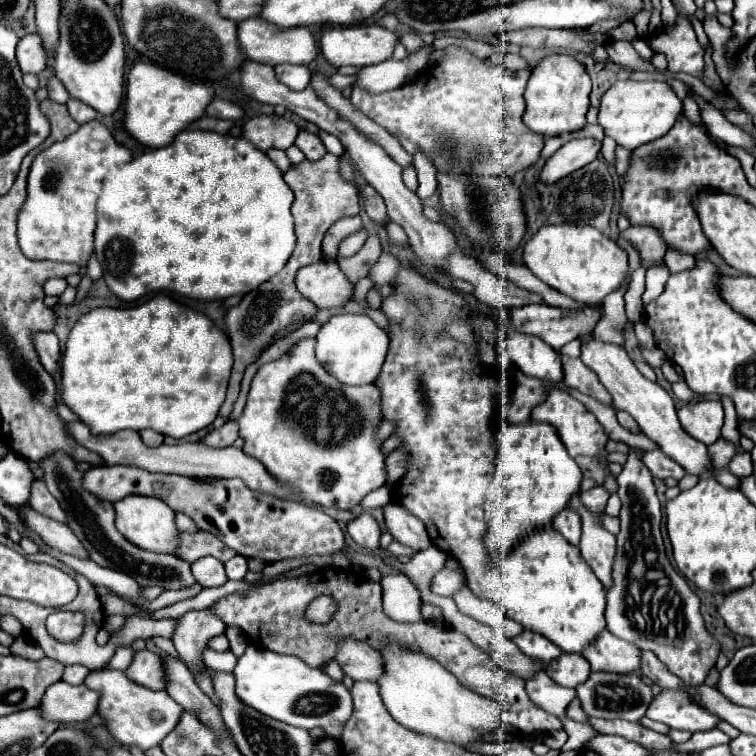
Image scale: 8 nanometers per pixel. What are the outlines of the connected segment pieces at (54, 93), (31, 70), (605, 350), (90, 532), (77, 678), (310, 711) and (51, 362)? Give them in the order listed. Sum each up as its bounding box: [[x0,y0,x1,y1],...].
[[48,76,68,104],[16,34,50,74],[580,336,714,478],[30,452,196,590],[62,664,90,685],[232,644,352,740],[32,332,60,374]]

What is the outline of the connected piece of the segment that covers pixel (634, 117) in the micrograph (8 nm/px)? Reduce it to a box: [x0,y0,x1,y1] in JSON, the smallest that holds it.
[598,80,682,150]

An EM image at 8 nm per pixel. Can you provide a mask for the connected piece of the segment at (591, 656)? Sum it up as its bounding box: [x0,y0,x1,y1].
[582,630,642,676]

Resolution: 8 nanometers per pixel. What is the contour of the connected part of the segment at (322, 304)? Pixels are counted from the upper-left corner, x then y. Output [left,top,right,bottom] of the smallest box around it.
[296,262,354,308]

